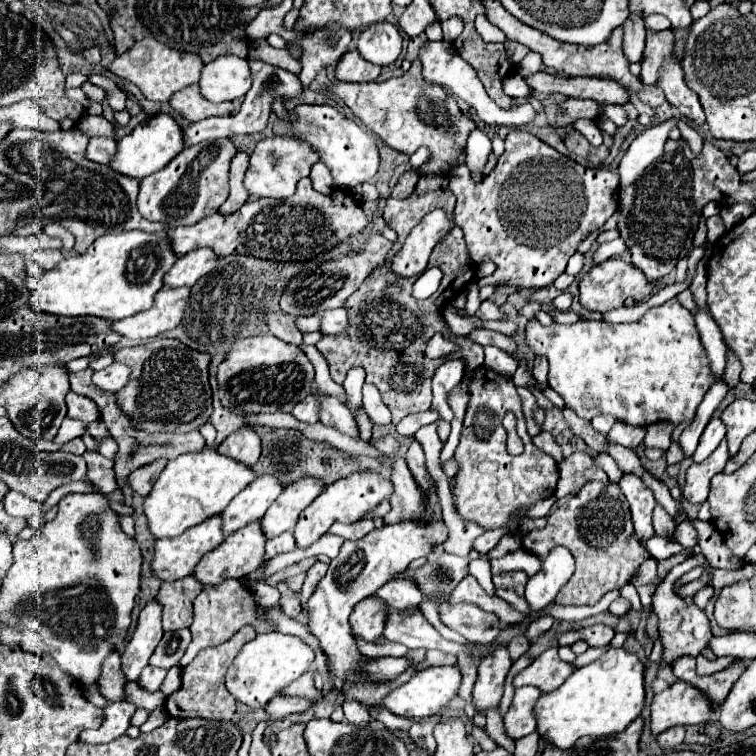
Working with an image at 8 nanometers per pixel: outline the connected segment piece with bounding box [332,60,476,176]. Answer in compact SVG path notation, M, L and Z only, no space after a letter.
M414 60L410 70L400 78L360 84L338 82L332 86L332 92L338 94L342 102L350 106L352 112L392 150L414 154L420 146L426 146L430 150L430 158L416 170L418 176L448 174L450 164L460 156L470 132L476 128L476 122L458 110L456 100L448 96L442 86L424 82L420 74L420 60Z

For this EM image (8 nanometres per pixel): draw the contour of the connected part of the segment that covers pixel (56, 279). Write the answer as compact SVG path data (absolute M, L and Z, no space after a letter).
M122 232L104 234L84 252L64 258L54 270L40 276L30 276L26 286L30 290L28 306L48 314L60 316L100 316L120 320L154 304L154 296L162 290L164 274L178 260L172 242L156 232Z

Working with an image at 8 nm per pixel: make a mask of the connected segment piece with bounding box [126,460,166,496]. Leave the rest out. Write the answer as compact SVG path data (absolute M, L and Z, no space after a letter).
M164 460L152 462L152 464L148 464L148 466L142 466L142 468L134 470L134 472L126 478L126 484L128 484L136 494L146 496L146 494L152 492L154 482L158 480L158 476L160 476L160 472L164 470L164 466L166 466Z

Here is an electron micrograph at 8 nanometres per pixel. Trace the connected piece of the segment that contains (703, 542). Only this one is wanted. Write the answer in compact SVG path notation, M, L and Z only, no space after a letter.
M686 518L686 522L690 522L698 530L698 546L702 548L700 552L704 552L708 564L712 564L716 568L730 568L730 570L736 570L742 566L742 560L732 558L732 552L724 546L724 540L712 528L710 522L704 522L698 518L696 520Z

